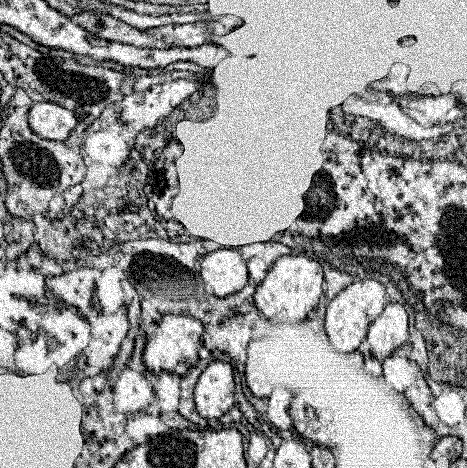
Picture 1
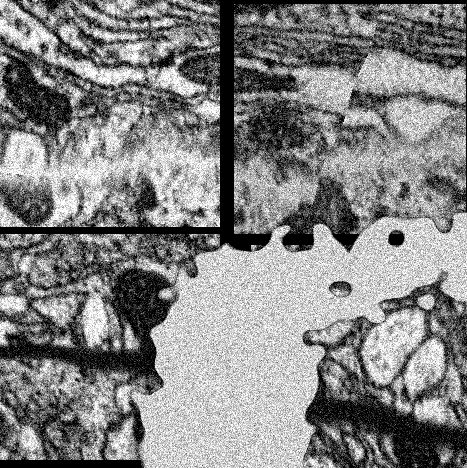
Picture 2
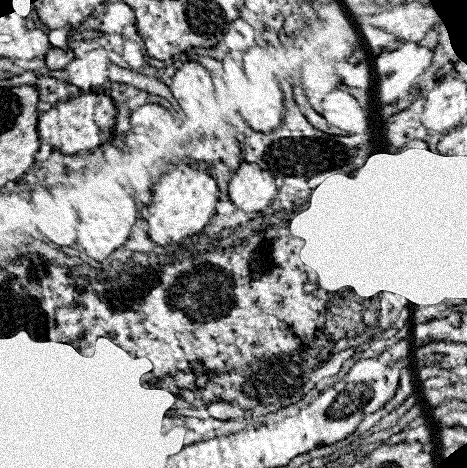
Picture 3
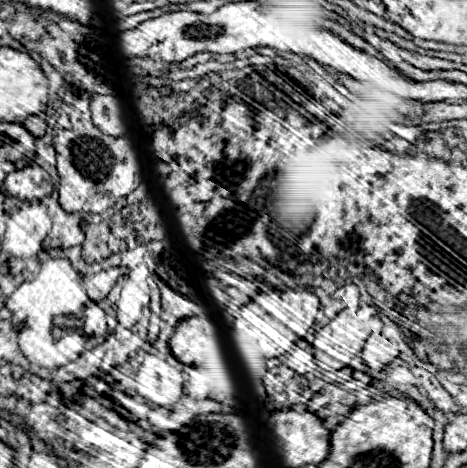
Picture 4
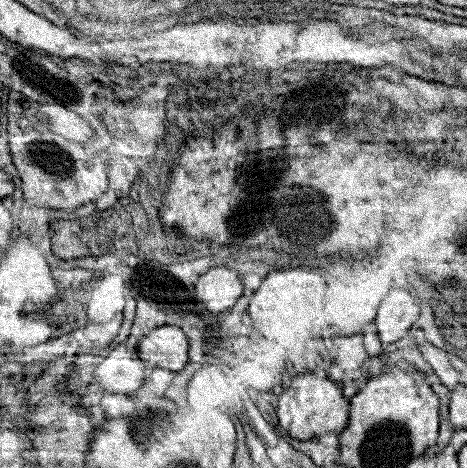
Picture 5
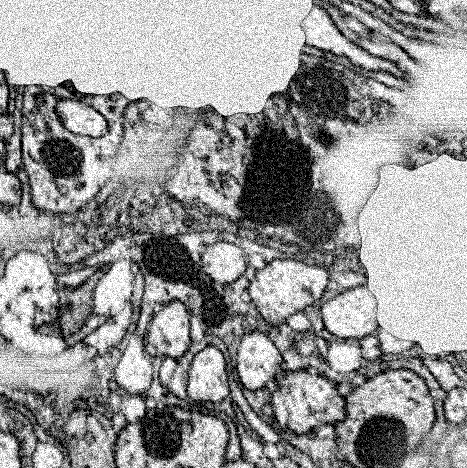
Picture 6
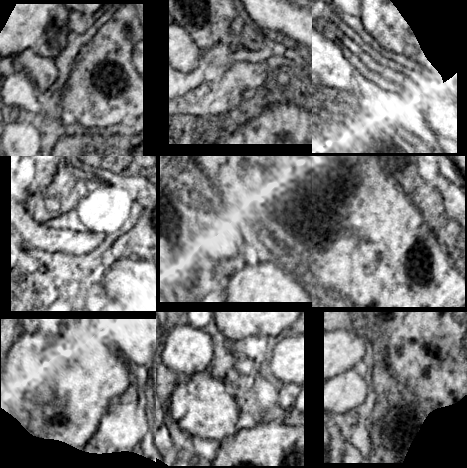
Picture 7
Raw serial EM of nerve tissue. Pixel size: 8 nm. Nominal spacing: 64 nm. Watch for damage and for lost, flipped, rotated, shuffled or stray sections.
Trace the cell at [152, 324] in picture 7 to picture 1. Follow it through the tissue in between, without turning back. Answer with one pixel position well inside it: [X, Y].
[216, 392]

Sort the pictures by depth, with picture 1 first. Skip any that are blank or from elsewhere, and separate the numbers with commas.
1, 2, 3, 4, 5, 6, 7

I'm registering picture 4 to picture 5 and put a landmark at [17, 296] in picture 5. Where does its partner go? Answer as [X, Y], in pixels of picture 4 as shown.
[48, 308]

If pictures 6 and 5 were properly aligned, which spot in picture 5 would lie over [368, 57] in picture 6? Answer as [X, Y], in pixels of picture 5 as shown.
[367, 51]

